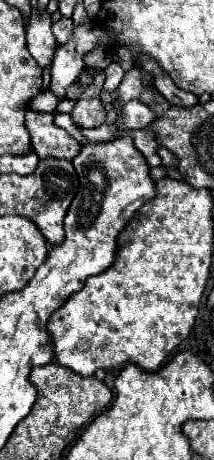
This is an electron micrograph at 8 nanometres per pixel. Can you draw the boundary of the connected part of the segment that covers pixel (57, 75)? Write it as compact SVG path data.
M93 23L75 25L73 37L57 47L53 65L51 65L51 93L55 93L61 101L65 99L65 89L77 79L77 75L85 69L85 53L93 51L97 45L105 45L113 35L105 31L93 31Z

